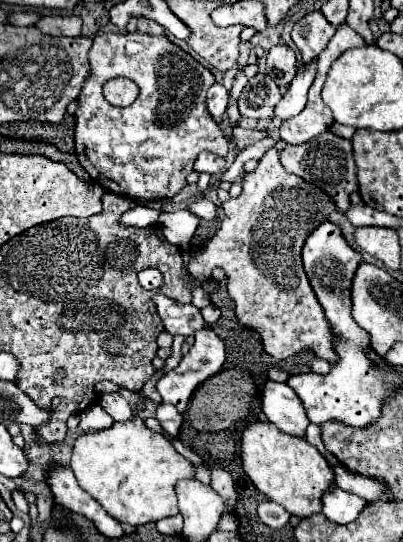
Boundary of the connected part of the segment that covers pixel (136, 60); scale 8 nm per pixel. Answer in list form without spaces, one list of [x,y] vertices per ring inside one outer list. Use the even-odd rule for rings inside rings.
[[[98,34],[88,60],[90,72],[76,100],[74,144],[78,162],[98,186],[138,200],[172,198],[186,186],[186,176],[202,150],[226,156],[228,140],[206,110],[206,92],[214,76],[166,36]],[[118,76],[134,80],[140,88],[140,96],[126,108],[106,104],[102,96],[104,82]]]

